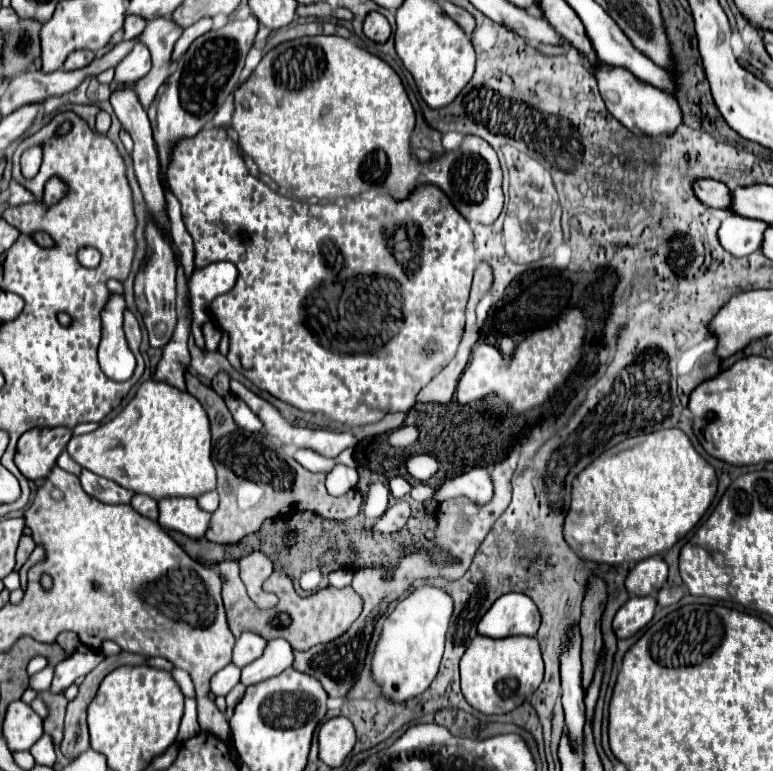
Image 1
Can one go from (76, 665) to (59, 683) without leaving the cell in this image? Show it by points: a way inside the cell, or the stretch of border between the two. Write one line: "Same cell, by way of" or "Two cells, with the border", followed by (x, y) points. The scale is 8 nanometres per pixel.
Same cell, by way of (67, 673)

